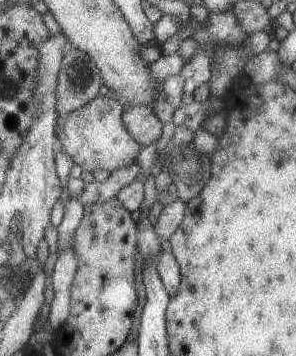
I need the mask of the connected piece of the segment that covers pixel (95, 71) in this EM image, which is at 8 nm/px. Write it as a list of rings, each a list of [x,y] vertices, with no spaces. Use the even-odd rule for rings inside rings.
[[[70,46],[64,55],[58,75],[57,135],[68,120],[68,115],[99,96],[99,89],[103,85],[97,62],[82,49]]]

